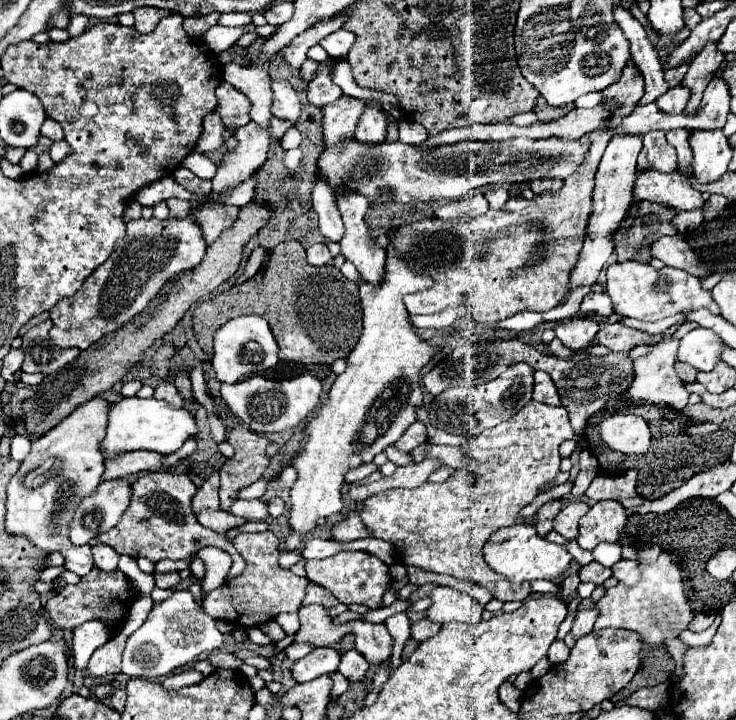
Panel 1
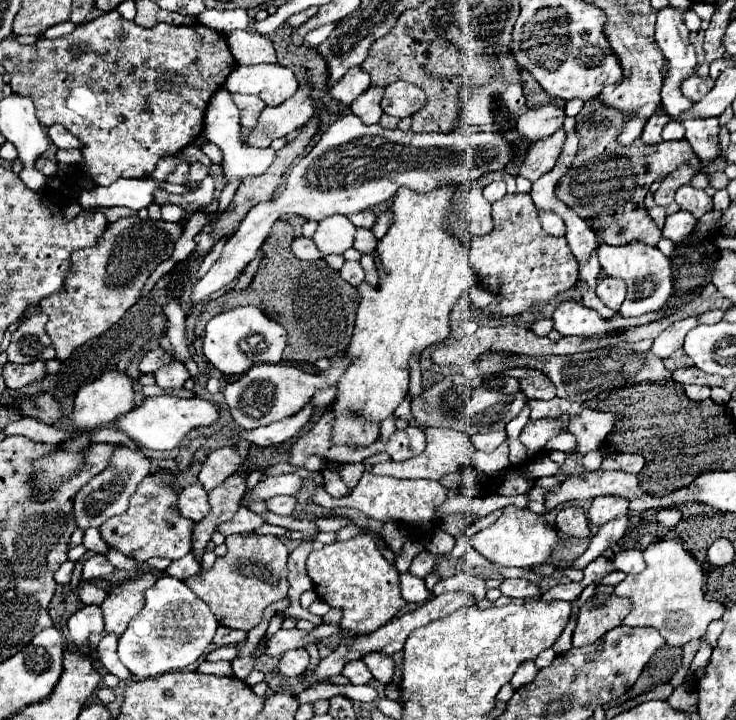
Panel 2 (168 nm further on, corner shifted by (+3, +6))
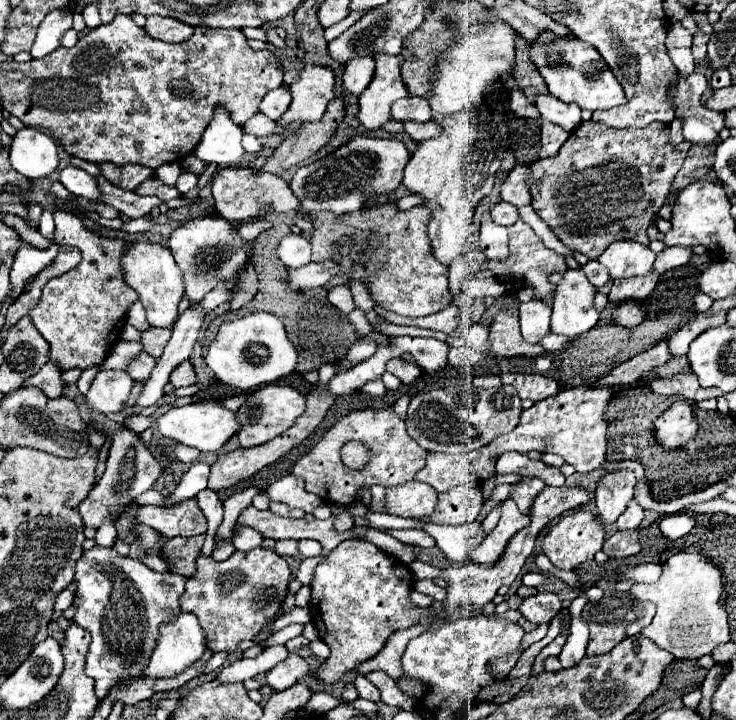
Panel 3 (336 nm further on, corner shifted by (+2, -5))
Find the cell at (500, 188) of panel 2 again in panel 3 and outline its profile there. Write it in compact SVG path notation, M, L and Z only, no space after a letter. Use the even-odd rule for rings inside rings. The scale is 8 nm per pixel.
M497 202L497 204L493 204L493 208L489 210L489 214L493 216L493 220L497 222L497 224L503 224L503 226L509 226L509 224L513 224L515 220L517 220L517 216L519 216L519 212L517 212L517 206L513 206L513 204L509 204L509 202Z

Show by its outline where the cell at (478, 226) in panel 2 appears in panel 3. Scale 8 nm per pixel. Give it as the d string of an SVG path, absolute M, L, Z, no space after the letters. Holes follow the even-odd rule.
M483 212L481 216L479 246L487 258L503 260L503 256L507 256L507 228L495 224L489 212Z

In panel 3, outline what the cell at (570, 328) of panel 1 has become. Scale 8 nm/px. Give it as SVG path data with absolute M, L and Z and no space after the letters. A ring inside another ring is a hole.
M567 270L565 274L551 274L555 284L551 332L573 340L589 332L599 322L599 312L593 308L593 294L597 292L583 270Z

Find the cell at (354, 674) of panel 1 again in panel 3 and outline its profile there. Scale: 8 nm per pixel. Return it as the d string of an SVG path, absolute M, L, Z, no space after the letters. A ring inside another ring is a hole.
M357 676L353 684L355 684L361 698L367 698L367 700L373 700L373 702L379 700L379 690L365 676Z

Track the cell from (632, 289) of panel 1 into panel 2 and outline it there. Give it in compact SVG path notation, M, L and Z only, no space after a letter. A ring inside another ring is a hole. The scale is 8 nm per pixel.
M634 243L634 245L622 245L622 247L610 247L610 245L600 245L598 247L598 259L600 267L606 271L610 277L624 279L628 285L628 297L620 307L622 317L638 317L648 311L660 311L674 295L672 287L672 277L670 277L670 265L666 263L668 259L660 253L658 247ZM644 281L652 281L652 293L644 291Z

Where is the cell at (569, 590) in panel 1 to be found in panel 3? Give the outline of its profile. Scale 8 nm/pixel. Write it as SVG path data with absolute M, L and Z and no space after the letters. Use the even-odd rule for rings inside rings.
M635 498L629 502L629 506L627 506L627 510L619 516L619 520L615 522L615 526L617 526L617 530L621 530L621 532L627 532L627 530L637 530L639 528L639 524L641 524L641 520L644 518L644 509L635 502Z

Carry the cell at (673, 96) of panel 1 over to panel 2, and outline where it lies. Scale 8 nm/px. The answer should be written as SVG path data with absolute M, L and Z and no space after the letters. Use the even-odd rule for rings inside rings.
M692 75L690 79L686 79L682 83L682 93L692 99L692 101L700 101L702 97L706 97L706 93L714 87L714 79L708 75L708 77L698 77L698 75Z

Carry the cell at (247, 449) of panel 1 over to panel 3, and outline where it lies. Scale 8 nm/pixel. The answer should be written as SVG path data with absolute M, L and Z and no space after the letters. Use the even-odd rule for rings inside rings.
M199 534L199 536L191 536L191 538L169 538L165 548L167 552L171 552L171 556L175 556L175 568L171 568L177 574L183 576L193 576L195 574L195 560L201 552L201 546L205 542L207 534Z

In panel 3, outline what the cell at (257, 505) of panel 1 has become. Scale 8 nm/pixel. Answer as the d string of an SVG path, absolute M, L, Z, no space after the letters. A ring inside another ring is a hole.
M291 474L273 482L267 488L267 496L269 496L269 500L285 502L291 508L301 508L305 512L313 512L319 504L323 504L323 500L319 496L313 496L311 492L305 490L305 482L301 478L291 476Z

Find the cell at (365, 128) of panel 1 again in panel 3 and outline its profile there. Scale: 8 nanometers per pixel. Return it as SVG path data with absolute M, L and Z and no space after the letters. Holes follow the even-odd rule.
M381 56L375 68L375 76L365 92L359 96L359 122L367 130L377 130L381 124L391 120L389 108L395 100L407 96L401 80L401 56Z

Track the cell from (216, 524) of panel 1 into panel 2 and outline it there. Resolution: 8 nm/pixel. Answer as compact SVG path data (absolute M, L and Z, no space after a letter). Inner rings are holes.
M198 481L180 491L178 511L182 517L192 519L192 521L202 521L202 517L206 517L206 513L210 511L208 493L204 491L204 487Z

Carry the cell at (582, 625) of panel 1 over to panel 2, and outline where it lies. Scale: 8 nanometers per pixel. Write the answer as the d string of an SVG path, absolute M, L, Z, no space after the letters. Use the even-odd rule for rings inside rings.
M598 593L580 605L578 627L572 637L572 647L590 645L600 639L610 629L622 625L624 617L630 613L630 601L618 595Z

